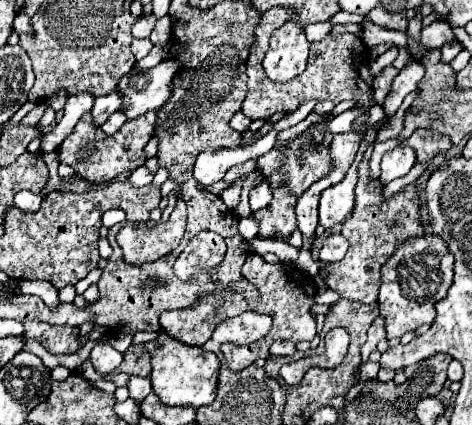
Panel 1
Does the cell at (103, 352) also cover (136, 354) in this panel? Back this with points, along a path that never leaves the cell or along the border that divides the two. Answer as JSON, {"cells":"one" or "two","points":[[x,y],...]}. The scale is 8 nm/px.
{"cells":"two","points":[[112,373],[115,369],[118,369],[118,366],[120,366],[120,364],[123,362],[123,353]]}

